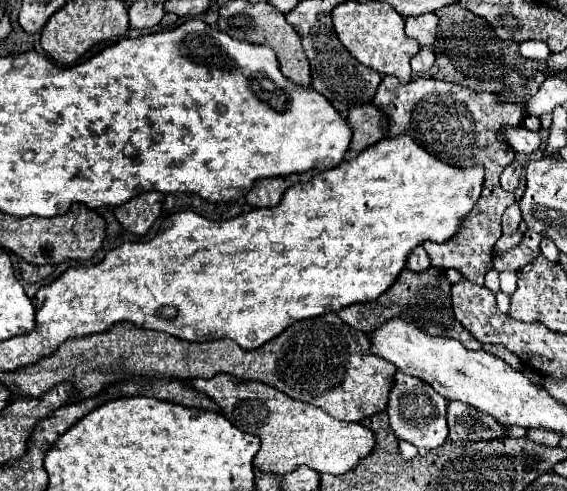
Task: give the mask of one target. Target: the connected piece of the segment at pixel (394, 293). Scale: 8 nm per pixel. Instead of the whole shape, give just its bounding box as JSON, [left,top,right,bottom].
[338,268,482,350]

